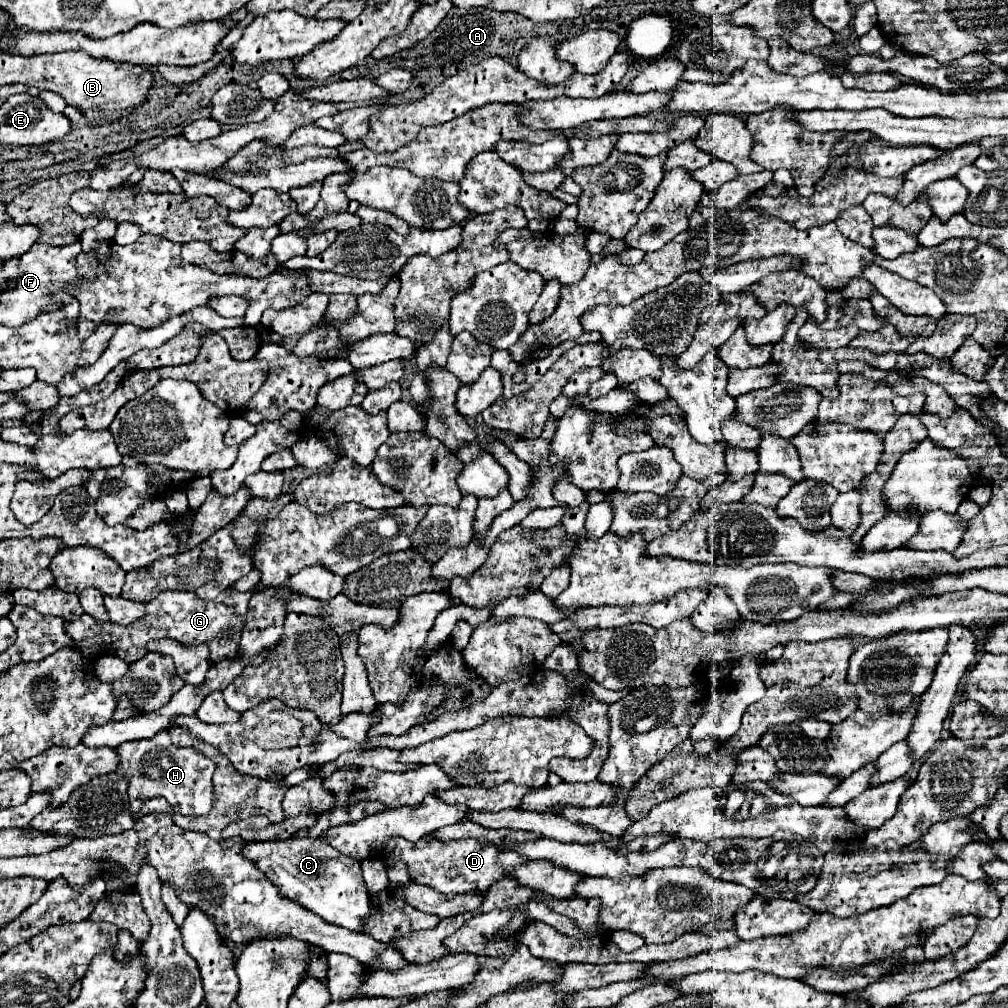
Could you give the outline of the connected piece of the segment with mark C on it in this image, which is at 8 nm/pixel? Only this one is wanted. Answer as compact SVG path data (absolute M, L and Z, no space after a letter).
M318 837L250 841L244 843L242 855L254 861L260 871L264 871L264 875L278 887L278 893L282 897L288 897L298 905L310 909L326 923L352 931L364 929L366 917L370 915L370 899L358 859L338 853L338 849L326 845L326 841Z

